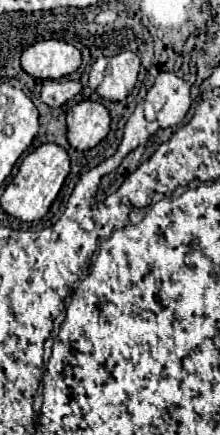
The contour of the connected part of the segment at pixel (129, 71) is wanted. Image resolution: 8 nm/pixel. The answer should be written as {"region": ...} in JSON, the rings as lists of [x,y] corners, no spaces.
{"region":[[[126,50],[116,56],[102,56],[90,68],[90,88],[102,98],[118,102],[124,100],[136,86],[140,70],[138,54]]]}

